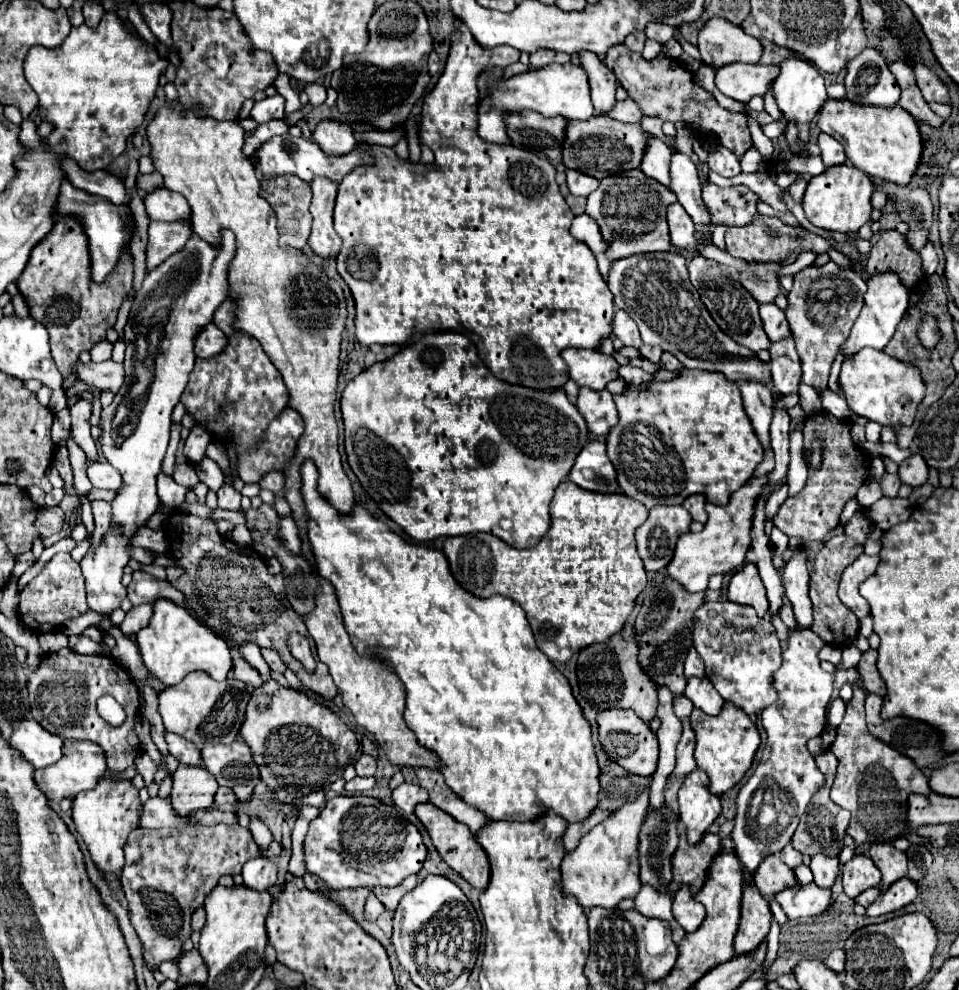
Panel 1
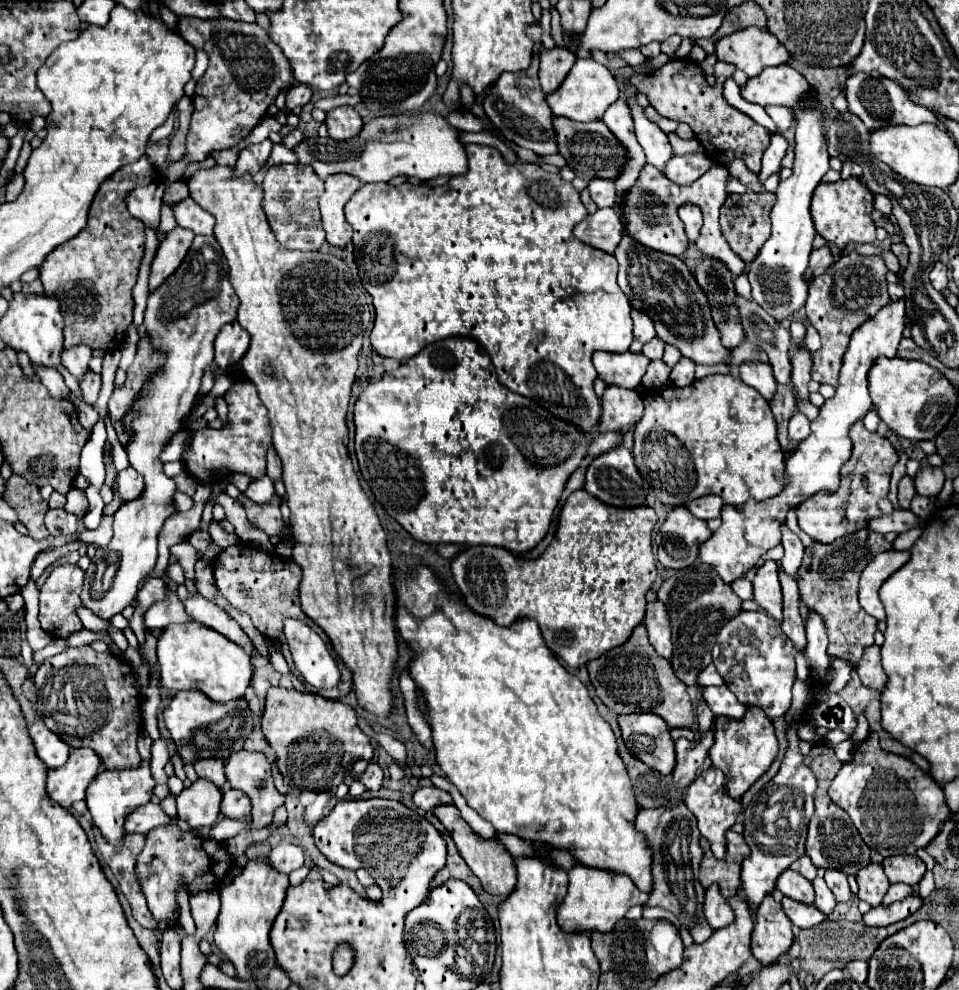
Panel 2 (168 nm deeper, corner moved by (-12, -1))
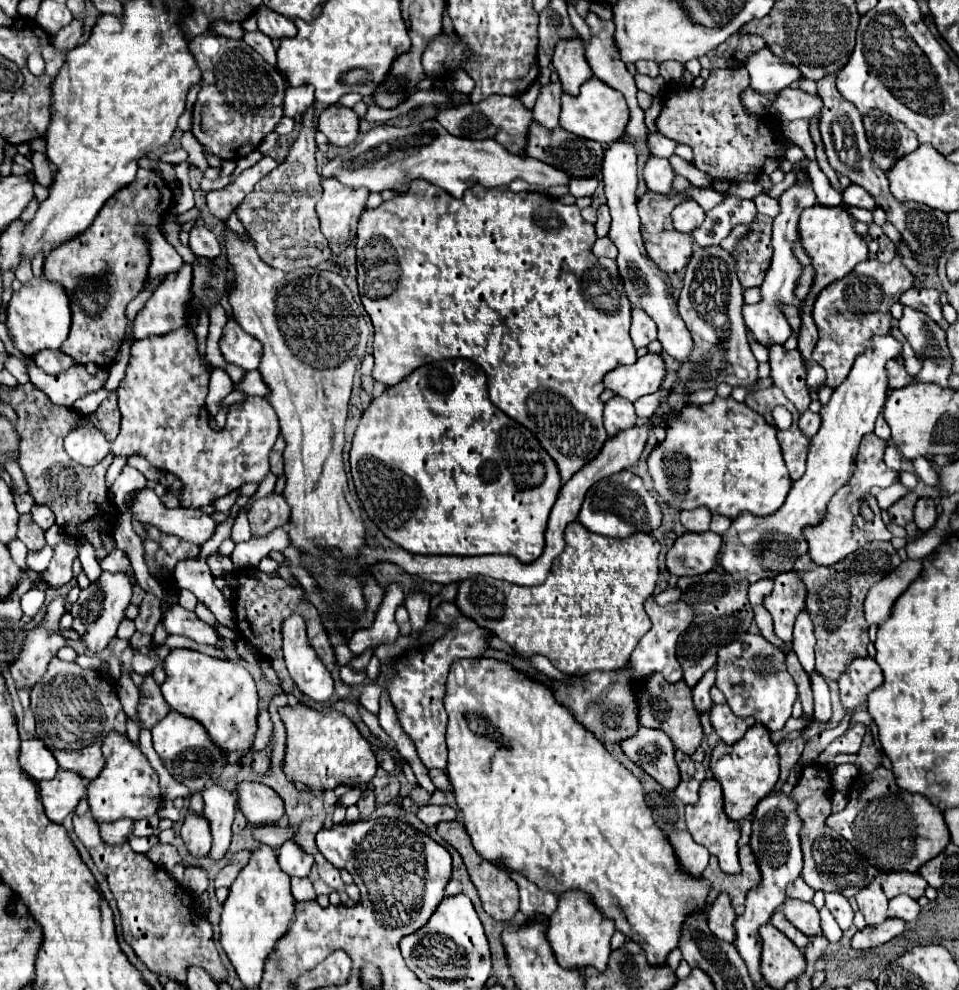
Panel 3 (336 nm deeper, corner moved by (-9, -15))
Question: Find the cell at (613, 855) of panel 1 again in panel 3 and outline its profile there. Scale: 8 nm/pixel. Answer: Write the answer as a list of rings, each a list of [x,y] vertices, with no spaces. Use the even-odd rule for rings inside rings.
[[[566,891],[560,901],[556,913],[550,917],[550,925],[546,931],[546,939],[560,963],[560,967],[596,967],[598,971],[606,971],[608,955],[610,955],[610,937],[614,935],[614,923],[602,919],[600,911],[592,905],[586,893],[582,891]]]

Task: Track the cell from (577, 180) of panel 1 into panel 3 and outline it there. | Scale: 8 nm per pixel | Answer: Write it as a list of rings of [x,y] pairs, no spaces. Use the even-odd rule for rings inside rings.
[[[602,205],[602,207],[598,207],[596,235],[598,235],[598,237],[606,237],[606,235],[608,235],[608,227],[610,227],[610,213],[608,213],[608,207]]]

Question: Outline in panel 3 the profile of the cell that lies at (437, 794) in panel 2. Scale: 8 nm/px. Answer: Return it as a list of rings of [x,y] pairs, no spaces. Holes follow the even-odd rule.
[[[424,805],[424,807],[420,807],[418,809],[418,819],[422,821],[422,823],[426,823],[428,827],[434,827],[434,825],[438,825],[438,823],[442,823],[442,821],[452,821],[452,819],[456,819],[456,811],[452,809],[452,807],[440,807],[440,805]]]

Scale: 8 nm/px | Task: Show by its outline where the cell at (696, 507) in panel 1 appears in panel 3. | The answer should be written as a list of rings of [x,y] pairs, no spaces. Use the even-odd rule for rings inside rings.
[[[698,507],[698,509],[692,509],[692,511],[682,511],[680,519],[682,519],[682,525],[688,531],[698,531],[700,533],[700,531],[708,531],[710,529],[712,513],[706,511],[704,507]]]

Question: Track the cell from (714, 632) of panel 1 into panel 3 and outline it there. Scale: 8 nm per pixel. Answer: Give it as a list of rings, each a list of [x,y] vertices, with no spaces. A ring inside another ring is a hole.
[[[746,633],[738,641],[722,647],[718,651],[718,665],[716,665],[716,669],[718,669],[716,687],[726,695],[728,705],[734,711],[734,715],[738,715],[738,717],[754,717],[756,721],[760,721],[770,731],[780,731],[784,727],[784,723],[792,715],[792,705],[794,705],[794,701],[798,697],[798,691],[796,691],[796,683],[792,681],[792,677],[786,671],[784,653],[778,647],[768,643],[762,635]]]

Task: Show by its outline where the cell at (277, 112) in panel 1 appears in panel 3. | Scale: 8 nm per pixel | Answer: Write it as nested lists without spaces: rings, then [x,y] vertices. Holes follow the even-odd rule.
[[[288,87],[284,97],[284,115],[286,117],[302,115],[306,107],[312,105],[312,101],[314,101],[312,87]]]

